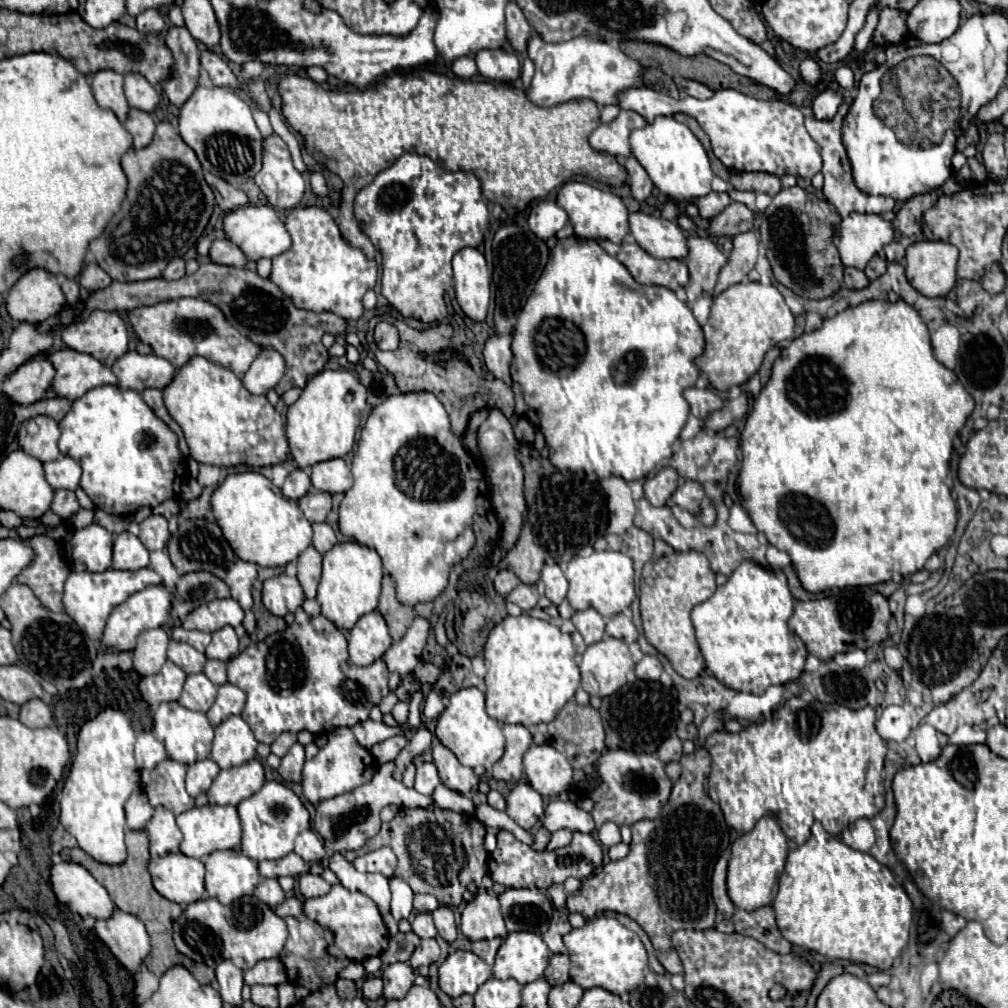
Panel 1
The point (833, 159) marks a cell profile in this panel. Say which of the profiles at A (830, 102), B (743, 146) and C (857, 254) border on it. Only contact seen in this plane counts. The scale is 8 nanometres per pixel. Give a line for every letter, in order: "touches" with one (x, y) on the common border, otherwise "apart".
A: touches (830, 118)
B: touches (815, 142)
C: touches (866, 212)

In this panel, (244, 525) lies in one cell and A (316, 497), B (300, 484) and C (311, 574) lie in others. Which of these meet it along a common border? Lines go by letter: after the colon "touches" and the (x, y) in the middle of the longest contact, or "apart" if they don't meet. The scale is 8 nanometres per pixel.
A: touches (303, 513)
B: touches (286, 496)
C: touches (301, 553)

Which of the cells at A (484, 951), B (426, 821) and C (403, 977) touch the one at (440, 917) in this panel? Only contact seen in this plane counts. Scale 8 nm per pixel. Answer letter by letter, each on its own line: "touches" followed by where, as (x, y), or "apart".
A: apart
B: touches (447, 906)
C: apart

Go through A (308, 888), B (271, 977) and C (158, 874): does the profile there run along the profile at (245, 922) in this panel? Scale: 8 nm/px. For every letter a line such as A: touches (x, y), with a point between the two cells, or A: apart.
A: apart
B: touches (259, 961)
C: touches (195, 901)

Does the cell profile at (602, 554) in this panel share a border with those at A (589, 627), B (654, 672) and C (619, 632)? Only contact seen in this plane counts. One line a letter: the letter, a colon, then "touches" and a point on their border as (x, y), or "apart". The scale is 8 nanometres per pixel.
A: touches (595, 610)
B: apart
C: touches (614, 614)

